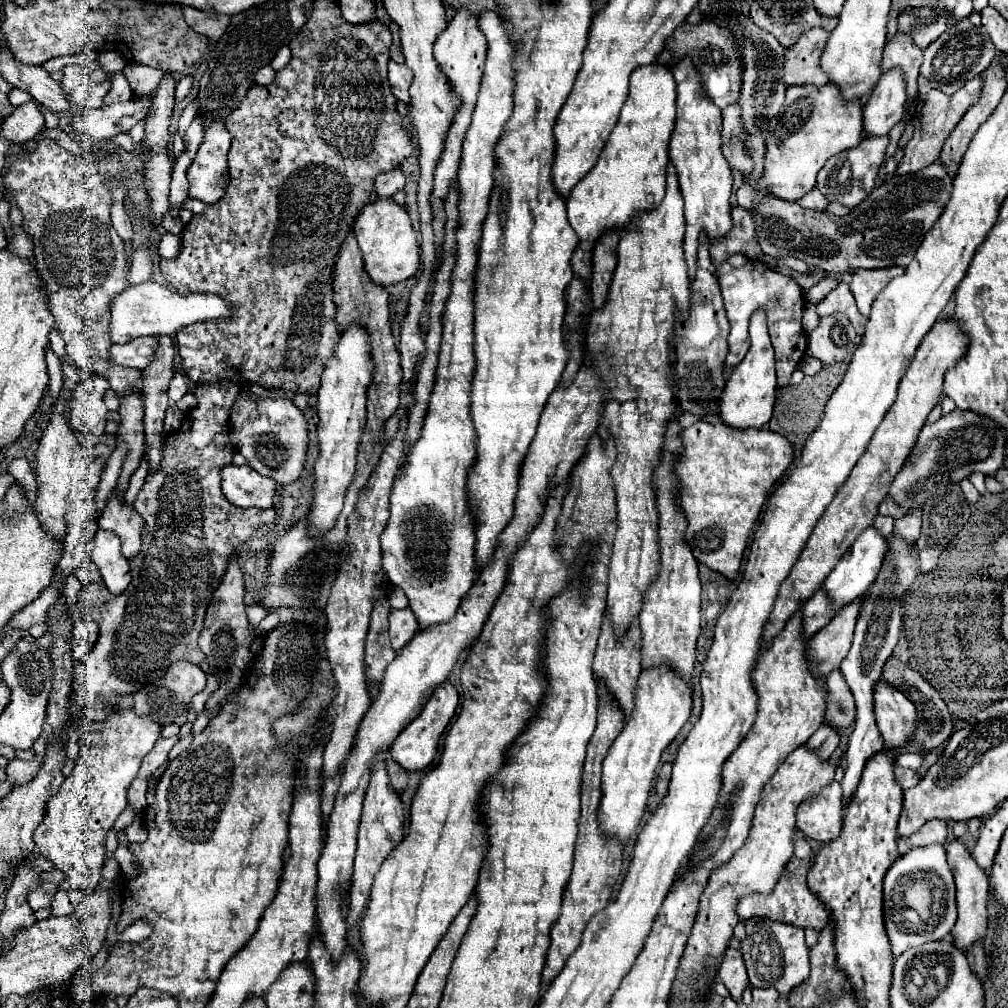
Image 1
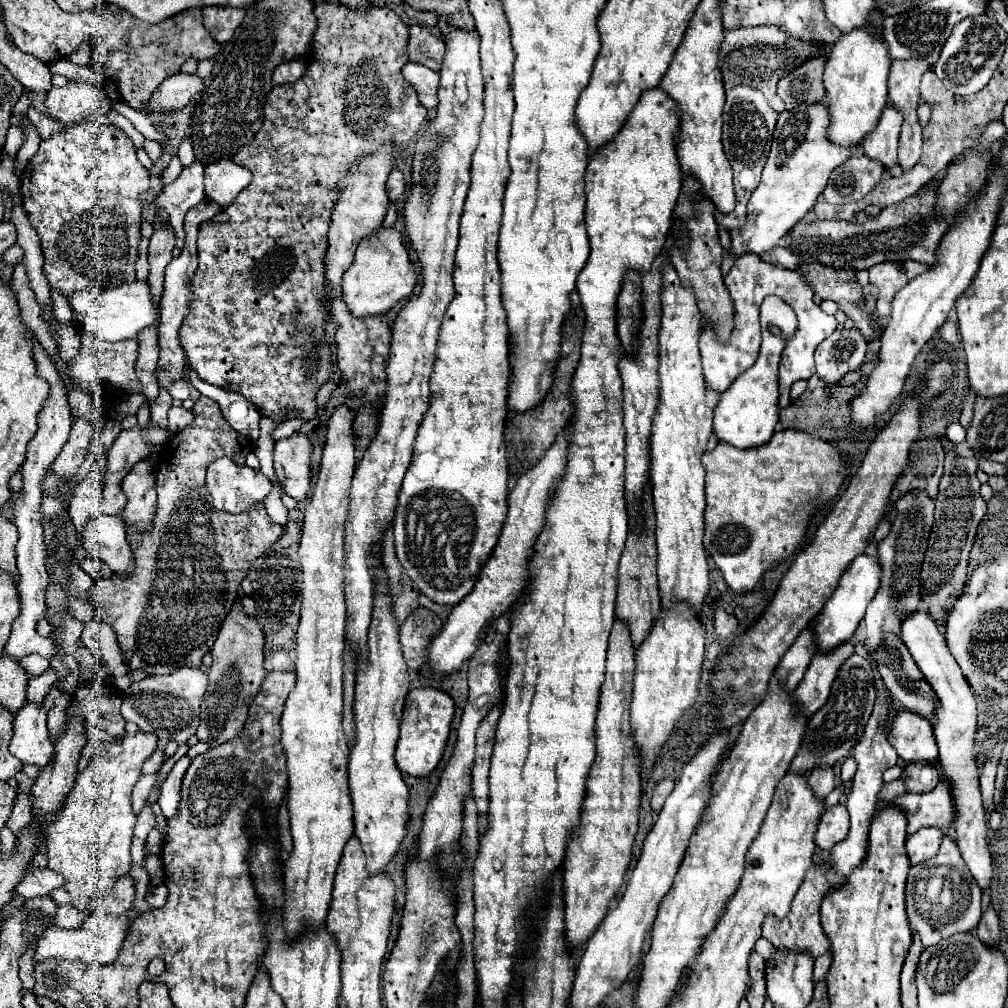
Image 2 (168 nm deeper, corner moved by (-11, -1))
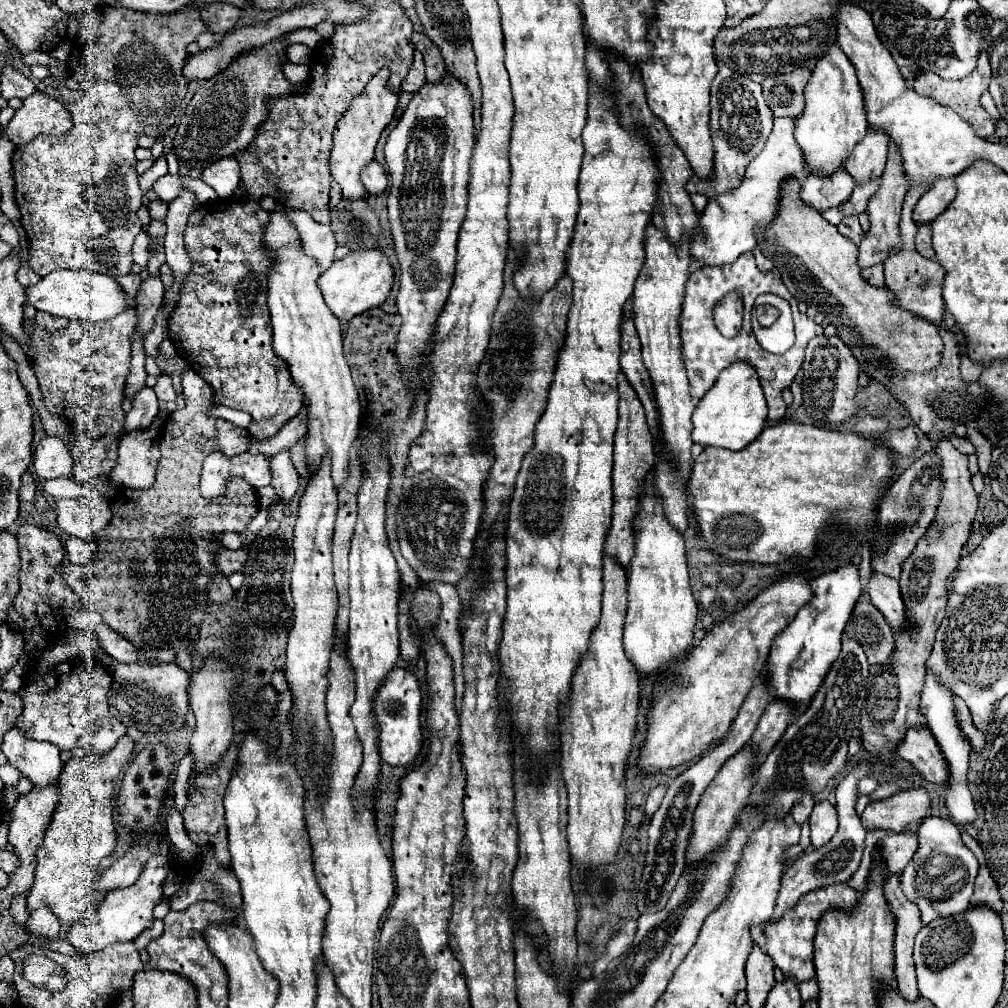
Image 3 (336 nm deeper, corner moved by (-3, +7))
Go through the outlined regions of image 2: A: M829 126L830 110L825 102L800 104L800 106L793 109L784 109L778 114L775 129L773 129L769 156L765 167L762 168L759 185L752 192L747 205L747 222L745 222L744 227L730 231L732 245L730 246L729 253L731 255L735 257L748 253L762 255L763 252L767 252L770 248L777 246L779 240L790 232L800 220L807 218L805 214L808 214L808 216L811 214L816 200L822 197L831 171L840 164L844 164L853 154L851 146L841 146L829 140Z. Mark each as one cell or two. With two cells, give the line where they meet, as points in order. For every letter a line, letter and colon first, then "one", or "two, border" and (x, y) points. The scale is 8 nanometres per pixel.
A: one

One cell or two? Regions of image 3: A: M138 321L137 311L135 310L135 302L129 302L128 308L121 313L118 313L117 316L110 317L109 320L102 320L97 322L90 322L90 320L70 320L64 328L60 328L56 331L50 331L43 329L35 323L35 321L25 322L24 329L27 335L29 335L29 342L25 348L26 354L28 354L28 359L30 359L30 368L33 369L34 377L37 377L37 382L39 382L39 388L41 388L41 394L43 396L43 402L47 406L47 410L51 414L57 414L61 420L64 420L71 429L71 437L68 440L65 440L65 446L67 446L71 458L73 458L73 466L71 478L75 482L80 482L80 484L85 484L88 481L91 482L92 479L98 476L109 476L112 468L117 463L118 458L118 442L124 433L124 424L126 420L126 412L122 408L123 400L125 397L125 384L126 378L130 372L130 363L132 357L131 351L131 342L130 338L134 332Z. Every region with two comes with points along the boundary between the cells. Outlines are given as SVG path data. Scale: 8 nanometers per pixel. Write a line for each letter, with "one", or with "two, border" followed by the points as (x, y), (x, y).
A: one

